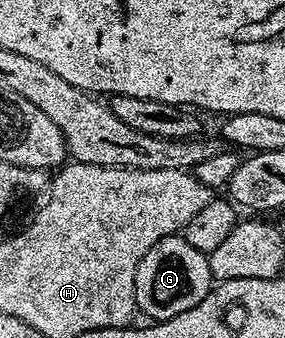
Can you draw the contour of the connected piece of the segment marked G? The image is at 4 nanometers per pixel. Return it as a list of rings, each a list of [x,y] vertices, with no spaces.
[[[186,236],[166,237],[153,243],[153,247],[149,247],[149,251],[145,251],[145,259],[141,259],[141,263],[137,263],[135,303],[139,311],[145,312],[154,321],[168,321],[173,319],[173,315],[181,315],[181,311],[189,311],[189,307],[197,307],[197,303],[201,303],[201,299],[205,299],[205,295],[209,295],[212,284],[213,278],[209,271],[207,254],[197,251],[197,247],[189,247]]]

